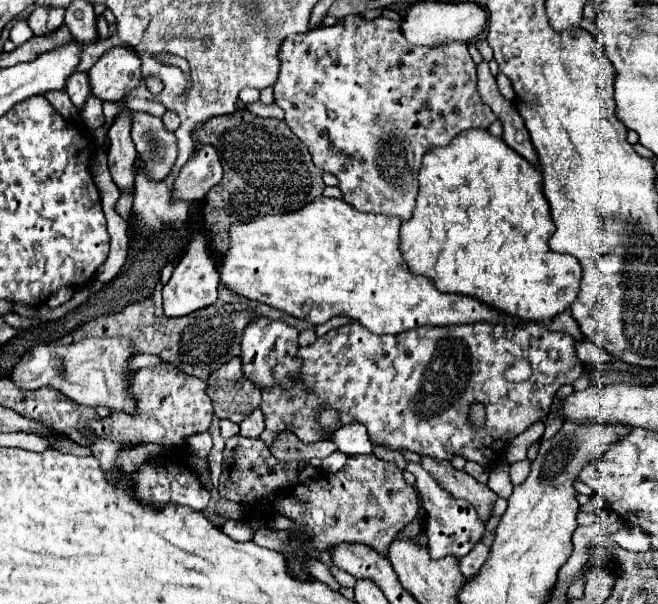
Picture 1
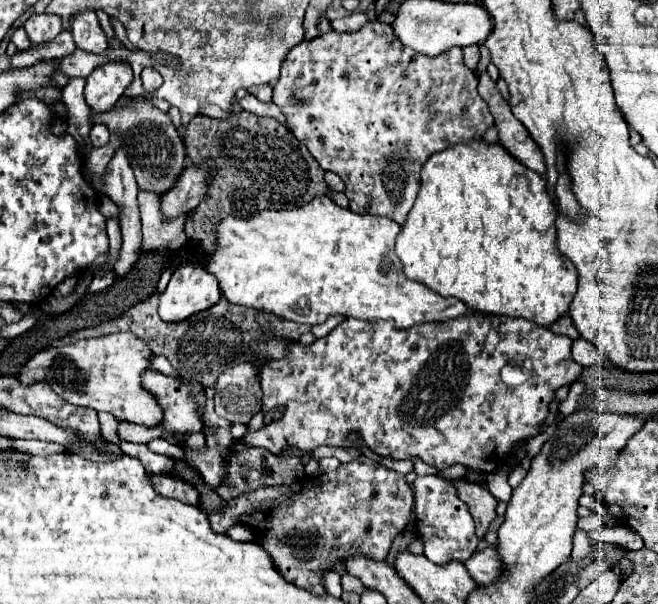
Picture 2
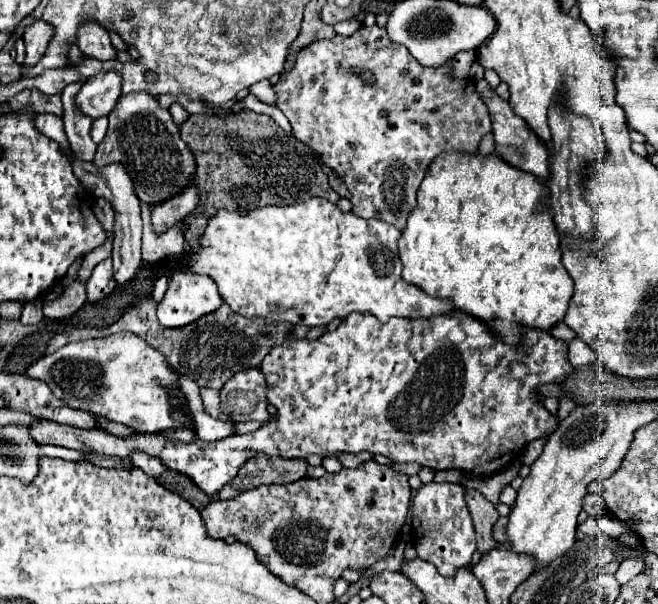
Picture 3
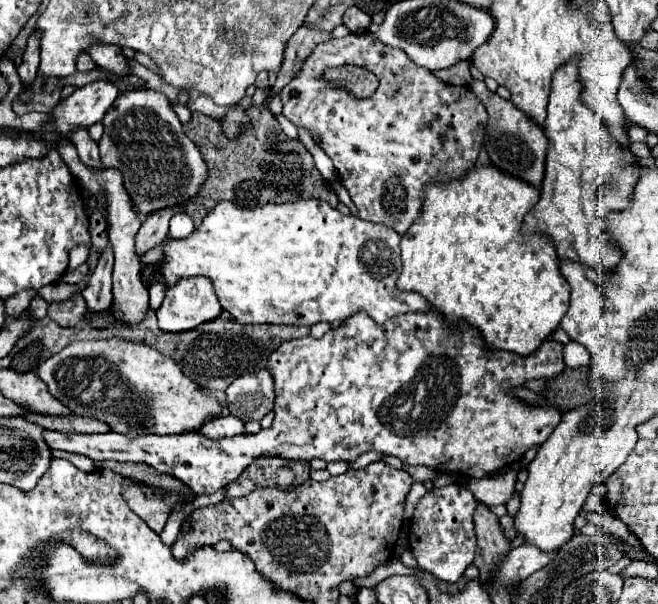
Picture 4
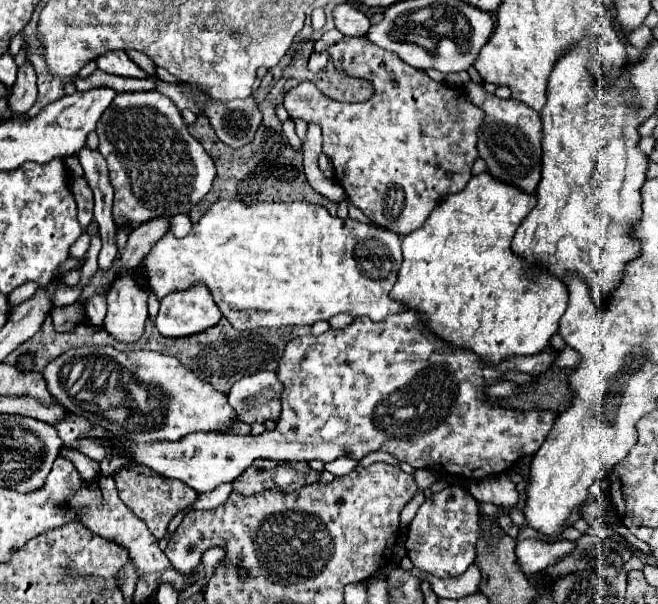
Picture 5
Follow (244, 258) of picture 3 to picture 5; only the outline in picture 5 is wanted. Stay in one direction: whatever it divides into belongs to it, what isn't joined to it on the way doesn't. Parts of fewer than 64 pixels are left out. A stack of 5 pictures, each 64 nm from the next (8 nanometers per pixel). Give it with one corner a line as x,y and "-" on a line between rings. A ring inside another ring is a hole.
218,200
216,204
210,206
210,210
192,224
192,230
184,236
184,238
176,238
172,234
172,230
168,230
158,242
156,246
152,246
152,250
148,252
148,256
144,256
142,268
146,274
146,288
148,292
152,292
158,300
162,300
164,296
168,296
170,292
178,292
184,288
190,288
194,284
204,284
212,296
214,302
218,304
222,316
236,328
236,330
256,330
256,328
282,328
282,326
300,326
300,324
314,324
318,320
330,320
336,314
352,314
352,316
366,316
372,318
374,322
382,322
386,316
390,314
398,314
404,312
402,304
396,304
388,298
394,282
403,261
401,250
402,238
390,230
382,230
382,228
374,228
370,224
362,224
358,220
352,218
338,218
338,216
330,216
326,212
326,208
310,204
310,202
256,202
256,204
244,204
240,200

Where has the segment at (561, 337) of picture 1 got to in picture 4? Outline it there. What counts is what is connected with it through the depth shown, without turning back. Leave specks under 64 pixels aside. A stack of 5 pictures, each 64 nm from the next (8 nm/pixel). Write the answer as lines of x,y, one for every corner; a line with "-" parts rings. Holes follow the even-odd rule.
428,310
428,312
408,312
408,314
400,314
394,316
392,320
384,322
384,324
376,324
370,316
366,316
366,312
354,314
348,320
344,320
344,324
336,330
330,330
328,334
324,334
322,338
312,338
312,336
304,336
304,338
296,338
296,340
288,340
284,342
272,356
268,362
268,370
274,376
276,382
276,406
274,406
274,424
270,430
260,430
258,434
242,434
242,436
232,436
232,438
220,438
220,440
210,440
206,436
202,436
200,432
188,432
188,434
180,434
180,436
136,436
136,438
128,438
124,434
116,434
116,432
106,432
106,434
62,434
62,432
52,432
46,430
44,438
50,444
50,448
58,448
58,450
68,450
68,452
76,452
76,454
84,454
92,460
118,460
118,462
142,462
148,464
152,468
156,468
162,474
170,474
174,478
178,478
180,482
184,482
194,494
212,494
220,488
224,488
226,484
234,482
246,466
250,466
256,458
260,456
278,456
278,458
286,458
286,460
312,460
312,458
322,458
326,462
334,462
334,460
348,460
354,462
360,454
368,452
368,450
378,450
384,452
388,456
396,456
400,458
404,464
412,464
412,466
428,466
440,474
460,474
460,476
468,476
468,478
484,478
516,460
520,460
532,446
540,446
550,434
552,430
558,426
560,422
560,412
554,408
530,408
524,406
520,400
512,398
510,394
506,394
506,388
510,386
522,386
526,380
530,378
550,378
556,376
564,370
564,360
562,360
562,344
554,342
554,340
546,340
534,354
530,356
518,356
512,352
492,352
484,346
484,340
480,338
480,332
470,328
468,324
460,324
460,332
448,332
448,324
444,324
444,320
440,318
438,312

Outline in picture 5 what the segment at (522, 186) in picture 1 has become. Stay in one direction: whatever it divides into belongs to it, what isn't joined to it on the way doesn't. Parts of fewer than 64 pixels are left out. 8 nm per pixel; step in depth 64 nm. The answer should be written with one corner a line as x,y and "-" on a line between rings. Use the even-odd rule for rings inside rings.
488,172
470,178
462,192
446,196
432,210
422,228
402,238
404,262
390,292
392,300
402,302
408,306
408,310
414,310
418,320
446,344
478,354
484,366
496,366
504,362
504,358
530,356
544,350
552,334
556,334
558,322
568,306
568,292
560,280
546,276
544,272
526,272
526,262
510,248
516,228
534,208
534,204
534,194
526,194
518,188
502,184

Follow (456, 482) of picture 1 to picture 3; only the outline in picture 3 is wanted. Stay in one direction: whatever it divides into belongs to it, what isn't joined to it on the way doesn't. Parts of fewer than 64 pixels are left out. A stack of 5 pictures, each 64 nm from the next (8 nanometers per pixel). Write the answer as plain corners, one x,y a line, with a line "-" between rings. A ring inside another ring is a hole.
468,490
466,502
468,502
468,508
472,512
472,520
474,520
474,528
476,528
478,552
484,554
484,552
492,550
492,548
496,548
496,540
492,536
492,528
494,528
494,524
498,520
498,512
496,512
494,504
488,502
476,490

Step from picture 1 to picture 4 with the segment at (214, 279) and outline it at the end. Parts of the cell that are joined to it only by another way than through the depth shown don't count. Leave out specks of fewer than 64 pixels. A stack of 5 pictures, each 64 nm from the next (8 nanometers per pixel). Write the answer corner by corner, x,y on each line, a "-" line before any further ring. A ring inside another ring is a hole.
204,276
176,282
156,312
158,328
164,332
186,332
208,320
216,320
220,314
222,308
216,302
212,282

